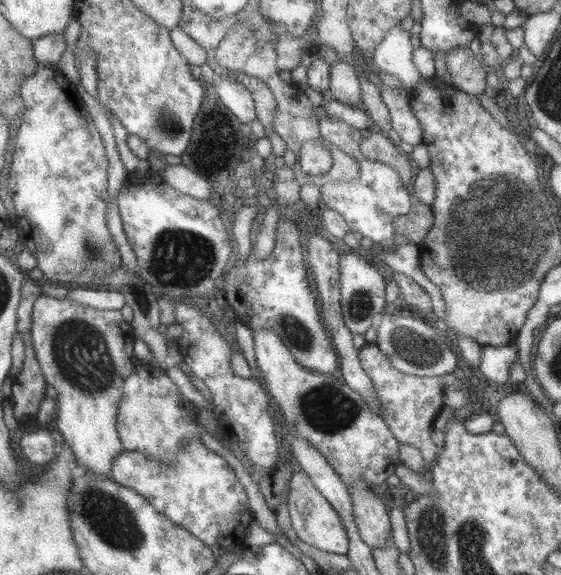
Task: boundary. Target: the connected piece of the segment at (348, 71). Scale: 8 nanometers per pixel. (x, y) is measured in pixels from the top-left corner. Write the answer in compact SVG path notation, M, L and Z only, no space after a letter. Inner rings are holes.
M341 61L332 66L330 91L337 101L349 106L363 104L362 85L357 66Z

